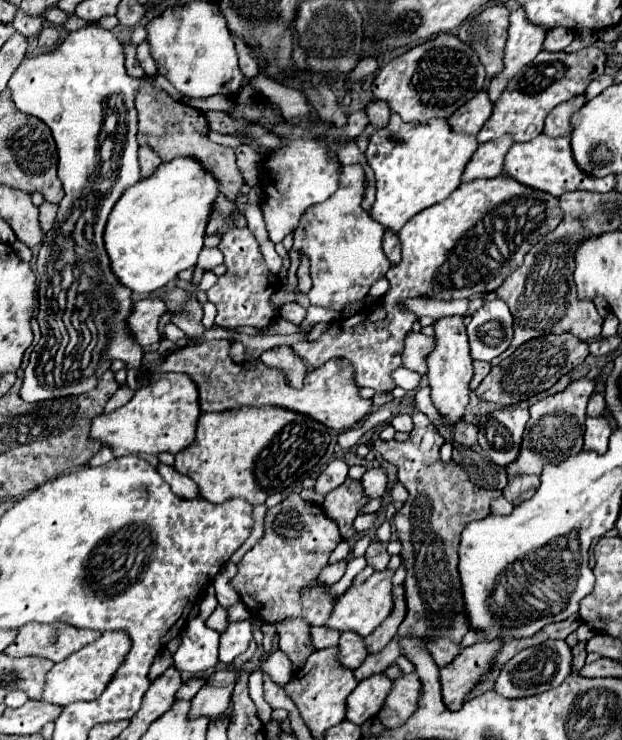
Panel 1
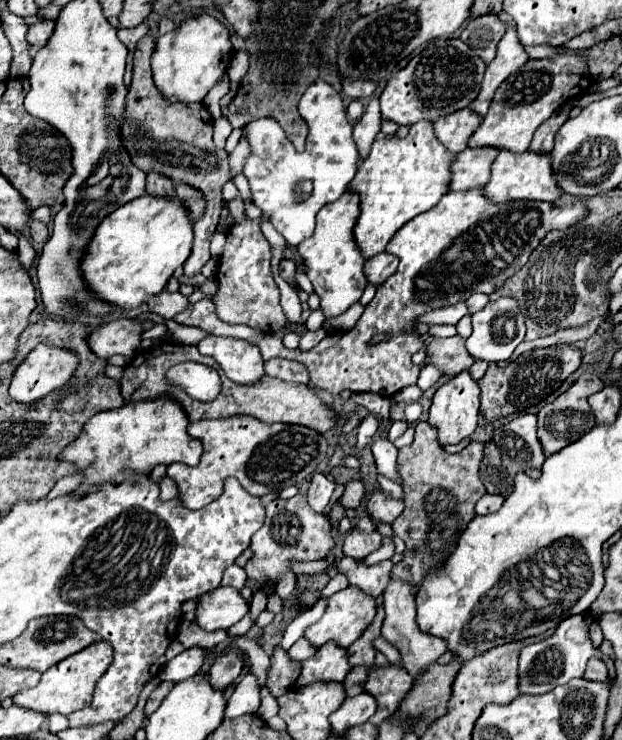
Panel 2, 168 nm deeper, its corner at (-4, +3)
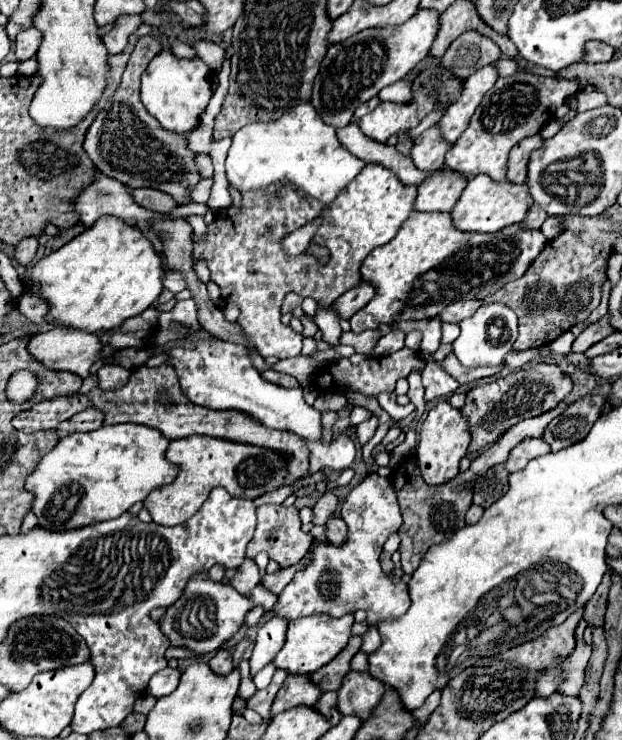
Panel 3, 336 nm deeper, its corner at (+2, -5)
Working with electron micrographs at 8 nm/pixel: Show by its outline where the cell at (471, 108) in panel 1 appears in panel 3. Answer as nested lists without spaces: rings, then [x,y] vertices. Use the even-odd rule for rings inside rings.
[[[434,125],[414,139],[414,145],[410,149],[410,159],[414,161],[414,165],[420,171],[432,173],[432,171],[438,171],[444,167],[444,155],[450,147],[452,145],[440,137],[440,133]]]

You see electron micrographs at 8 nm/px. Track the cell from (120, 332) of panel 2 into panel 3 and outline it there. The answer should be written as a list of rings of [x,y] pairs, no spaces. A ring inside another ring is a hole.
[[[50,329],[36,333],[28,341],[28,351],[36,361],[52,371],[76,373],[82,379],[90,375],[90,367],[100,357],[100,341],[92,333]]]

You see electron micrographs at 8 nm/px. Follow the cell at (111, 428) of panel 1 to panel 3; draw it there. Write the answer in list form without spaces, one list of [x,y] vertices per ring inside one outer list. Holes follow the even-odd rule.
[[[124,423],[100,427],[88,433],[72,433],[58,441],[58,445],[42,457],[38,469],[26,477],[26,491],[32,491],[34,503],[32,511],[38,517],[38,527],[48,531],[64,531],[64,529],[80,529],[84,525],[92,525],[96,521],[116,519],[126,513],[134,503],[144,501],[152,489],[164,487],[174,481],[176,465],[172,467],[166,461],[166,445],[170,445],[162,433],[152,427]]]

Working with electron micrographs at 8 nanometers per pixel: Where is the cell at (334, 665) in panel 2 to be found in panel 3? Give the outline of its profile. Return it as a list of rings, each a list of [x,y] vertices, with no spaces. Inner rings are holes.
[[[308,675],[286,677],[286,681],[282,683],[282,687],[272,703],[270,715],[274,717],[292,707],[312,707],[320,695],[322,695],[322,691],[312,681],[308,681]]]

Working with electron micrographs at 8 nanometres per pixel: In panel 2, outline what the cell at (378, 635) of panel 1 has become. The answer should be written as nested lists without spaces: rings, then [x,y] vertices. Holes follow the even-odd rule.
[[[380,607],[378,617],[370,623],[370,627],[362,633],[362,637],[358,641],[354,641],[354,645],[348,647],[352,667],[356,667],[356,665],[374,665],[374,655],[376,655],[374,639],[380,637],[382,621],[384,621],[384,609]]]

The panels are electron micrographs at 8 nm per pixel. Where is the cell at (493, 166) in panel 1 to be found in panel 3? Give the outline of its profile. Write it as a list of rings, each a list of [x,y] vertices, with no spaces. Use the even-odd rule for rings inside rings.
[[[436,171],[430,175],[432,177],[418,187],[414,211],[448,213],[466,187],[466,179],[456,171]]]

